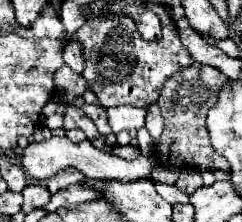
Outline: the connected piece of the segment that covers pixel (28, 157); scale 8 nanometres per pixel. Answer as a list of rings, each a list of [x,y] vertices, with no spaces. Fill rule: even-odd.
[[[50,138],[50,140],[42,140],[42,142],[32,142],[26,146],[24,154],[22,154],[22,168],[34,176],[34,178],[52,178],[56,176],[60,170],[64,168],[78,168],[88,180],[96,182],[138,182],[140,178],[146,178],[150,176],[152,172],[152,166],[148,162],[146,156],[140,156],[132,162],[124,160],[124,158],[118,158],[114,154],[108,154],[108,152],[102,152],[98,148],[94,148],[88,140],[80,142],[80,144],[72,144],[68,138]]]

